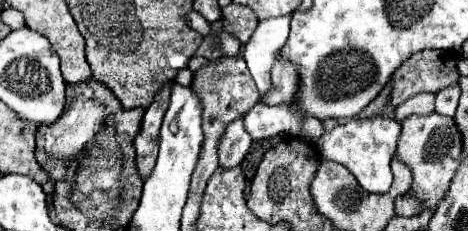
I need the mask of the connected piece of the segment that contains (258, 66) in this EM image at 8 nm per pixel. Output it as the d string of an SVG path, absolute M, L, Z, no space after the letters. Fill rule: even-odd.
M290 16L264 20L258 24L250 42L244 46L244 60L258 86L260 96L268 94L268 90L272 88L270 68L274 64L276 52L286 44L288 28L290 28Z

